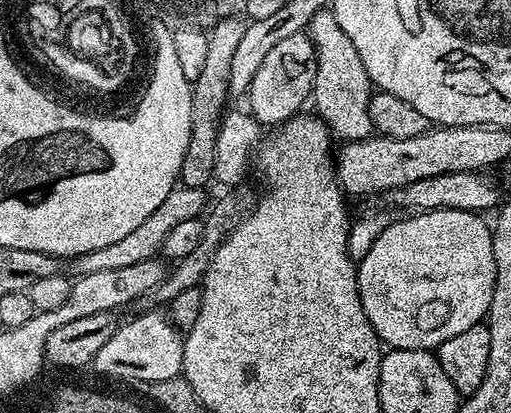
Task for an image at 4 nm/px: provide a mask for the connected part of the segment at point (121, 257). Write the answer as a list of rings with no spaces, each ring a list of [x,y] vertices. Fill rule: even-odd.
[[[176,185],[170,190],[168,197],[164,197],[164,201],[160,201],[160,206],[138,228],[132,229],[132,233],[127,233],[122,240],[115,241],[112,245],[104,245],[104,249],[92,249],[92,253],[80,253],[73,256],[69,260],[71,271],[69,274],[77,277],[84,273],[96,273],[103,269],[120,269],[127,265],[137,265],[140,261],[155,258],[168,237],[168,233],[172,233],[172,229],[176,225],[180,225],[180,221],[197,219],[207,210],[206,193],[201,187]]]

